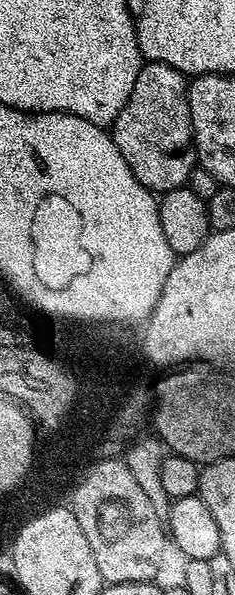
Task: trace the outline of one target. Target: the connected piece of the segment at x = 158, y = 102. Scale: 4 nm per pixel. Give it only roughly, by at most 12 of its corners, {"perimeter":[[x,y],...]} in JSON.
{"perimeter":[[145,62],[111,133],[139,184],[198,165],[189,82]]}

